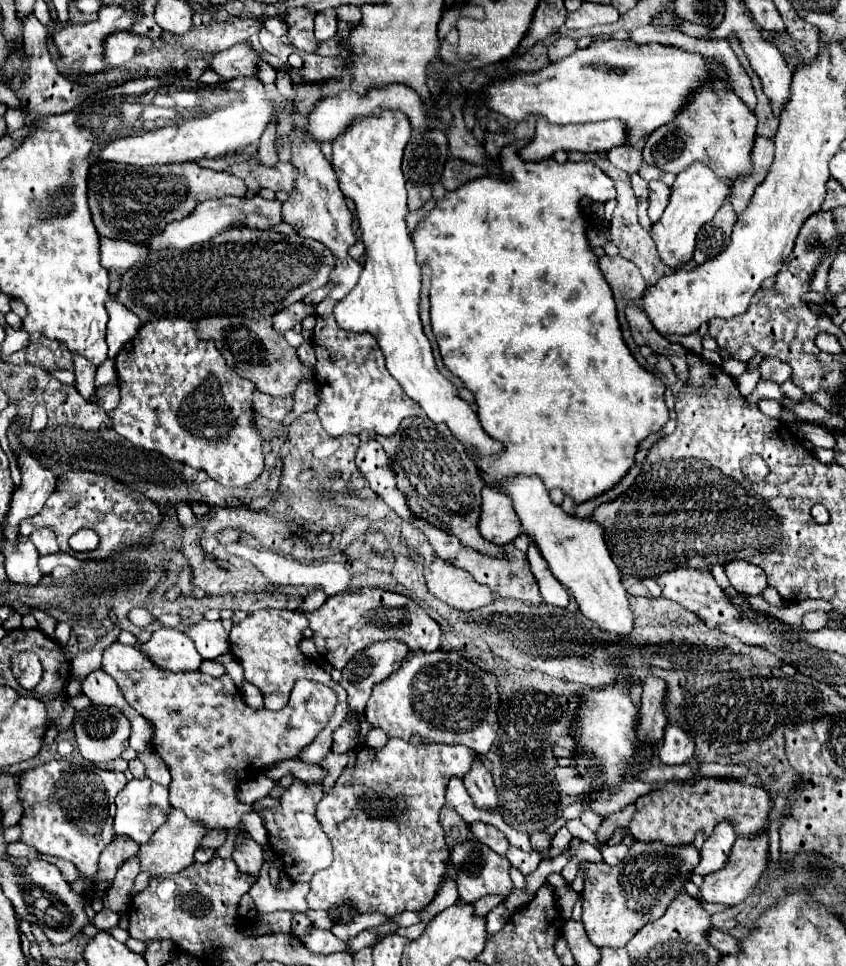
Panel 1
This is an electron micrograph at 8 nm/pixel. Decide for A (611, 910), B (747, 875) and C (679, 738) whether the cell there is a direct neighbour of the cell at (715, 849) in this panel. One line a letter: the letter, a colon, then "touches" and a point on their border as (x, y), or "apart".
A: touches (698, 863)
B: touches (725, 860)
C: apart

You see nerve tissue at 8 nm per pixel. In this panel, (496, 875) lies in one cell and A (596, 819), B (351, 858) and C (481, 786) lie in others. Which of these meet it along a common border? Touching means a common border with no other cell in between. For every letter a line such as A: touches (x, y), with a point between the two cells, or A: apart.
A: apart
B: touches (449, 854)
C: apart

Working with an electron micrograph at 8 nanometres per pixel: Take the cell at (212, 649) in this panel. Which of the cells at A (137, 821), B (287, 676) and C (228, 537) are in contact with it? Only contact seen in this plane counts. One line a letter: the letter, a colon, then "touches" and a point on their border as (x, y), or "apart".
A: apart
B: touches (229, 641)
C: apart

